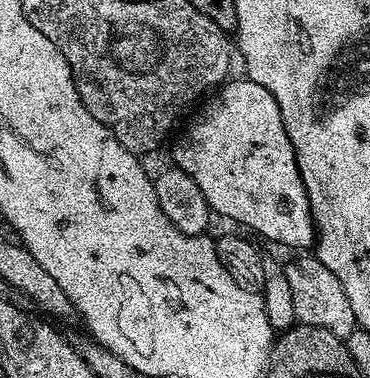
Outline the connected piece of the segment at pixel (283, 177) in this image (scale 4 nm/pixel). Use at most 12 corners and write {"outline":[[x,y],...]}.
{"outline":[[225,82],[173,145],[215,214],[316,242],[278,101]]}

